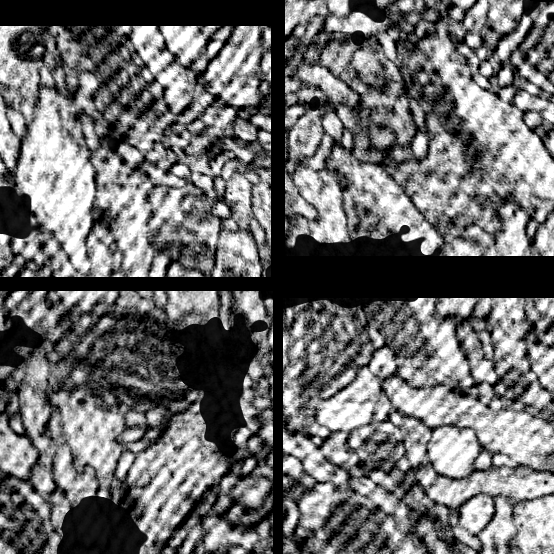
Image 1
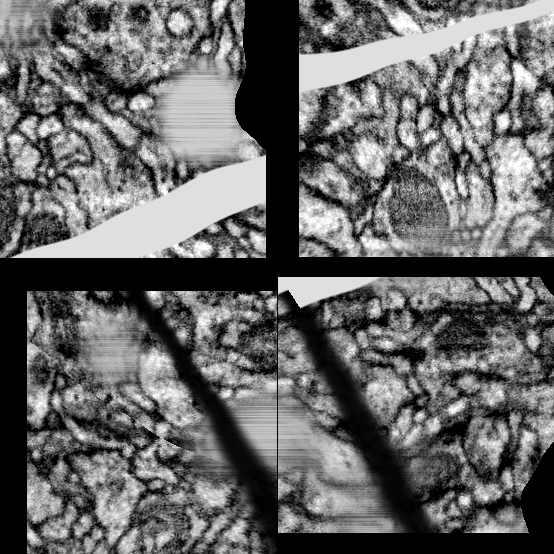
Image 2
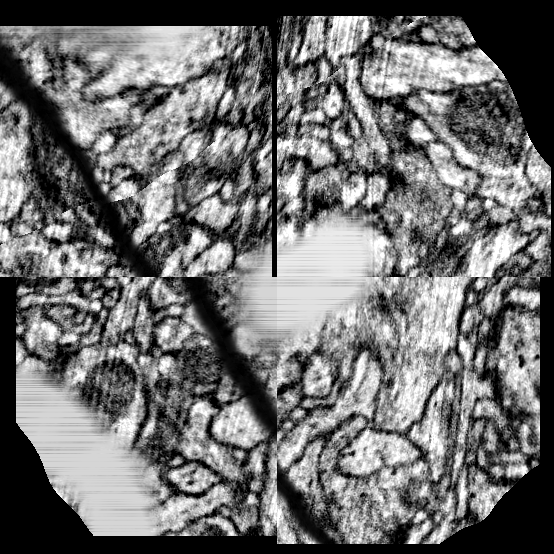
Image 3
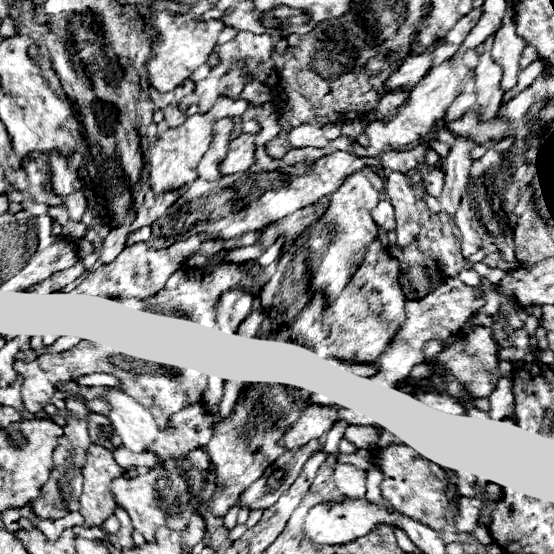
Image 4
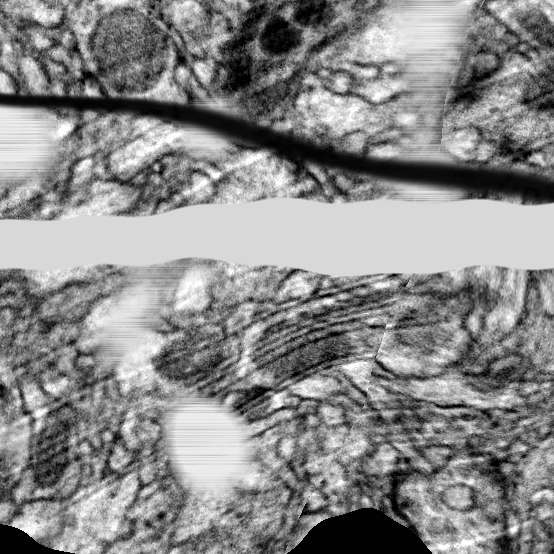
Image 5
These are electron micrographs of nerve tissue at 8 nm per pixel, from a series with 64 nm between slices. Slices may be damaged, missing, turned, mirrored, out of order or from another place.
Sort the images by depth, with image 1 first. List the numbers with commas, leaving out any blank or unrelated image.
1, 3, 4, 5, 2

